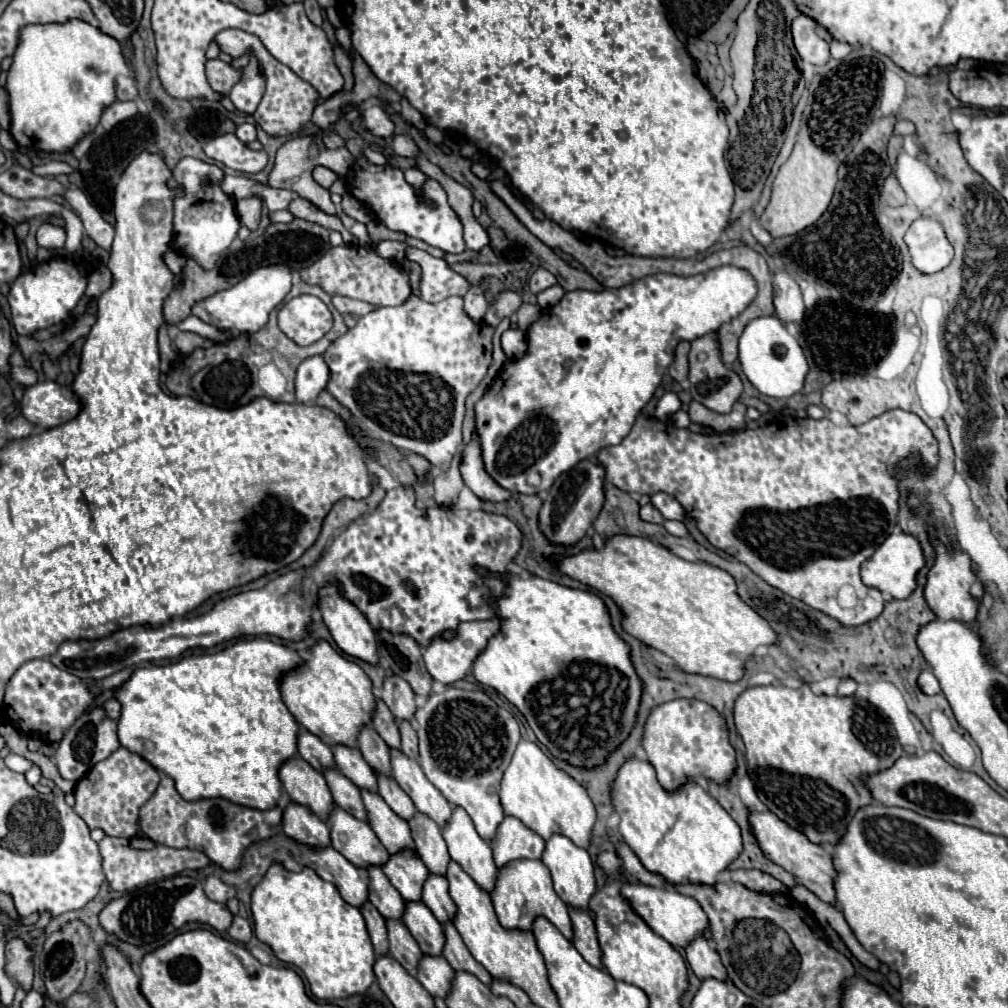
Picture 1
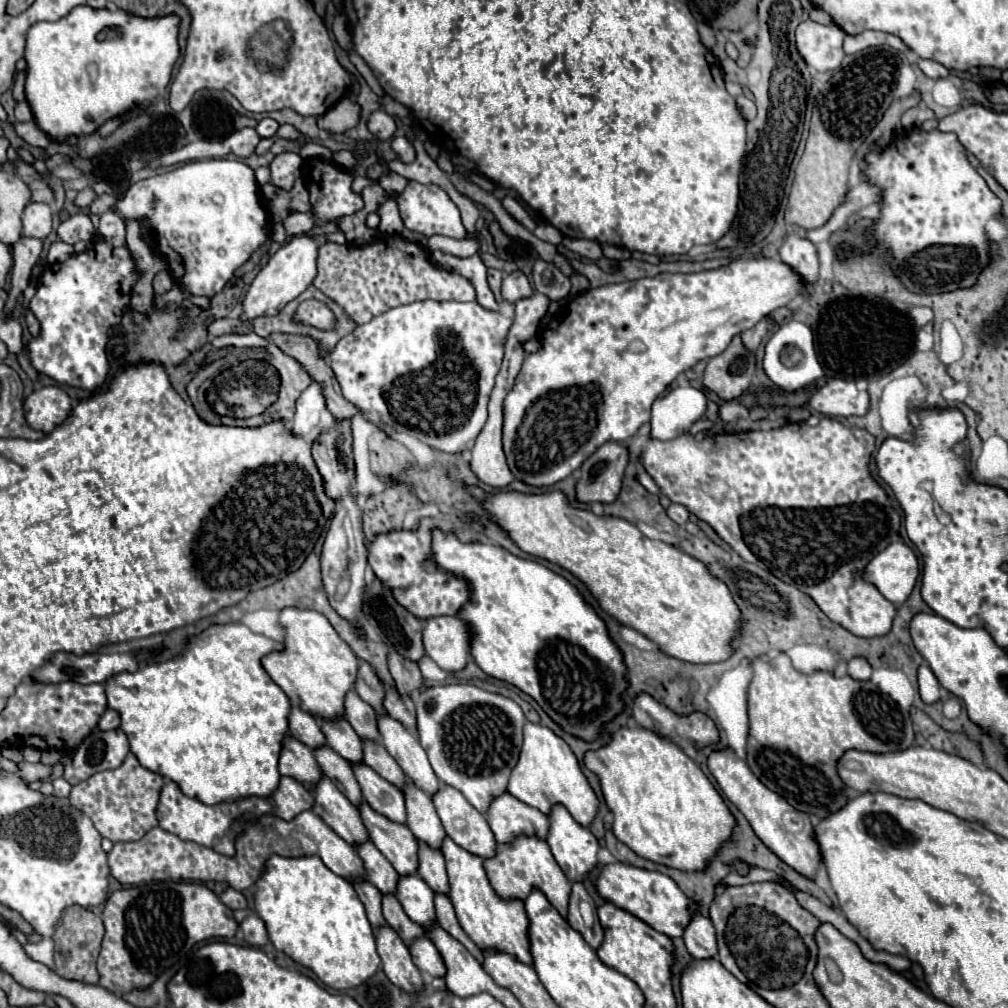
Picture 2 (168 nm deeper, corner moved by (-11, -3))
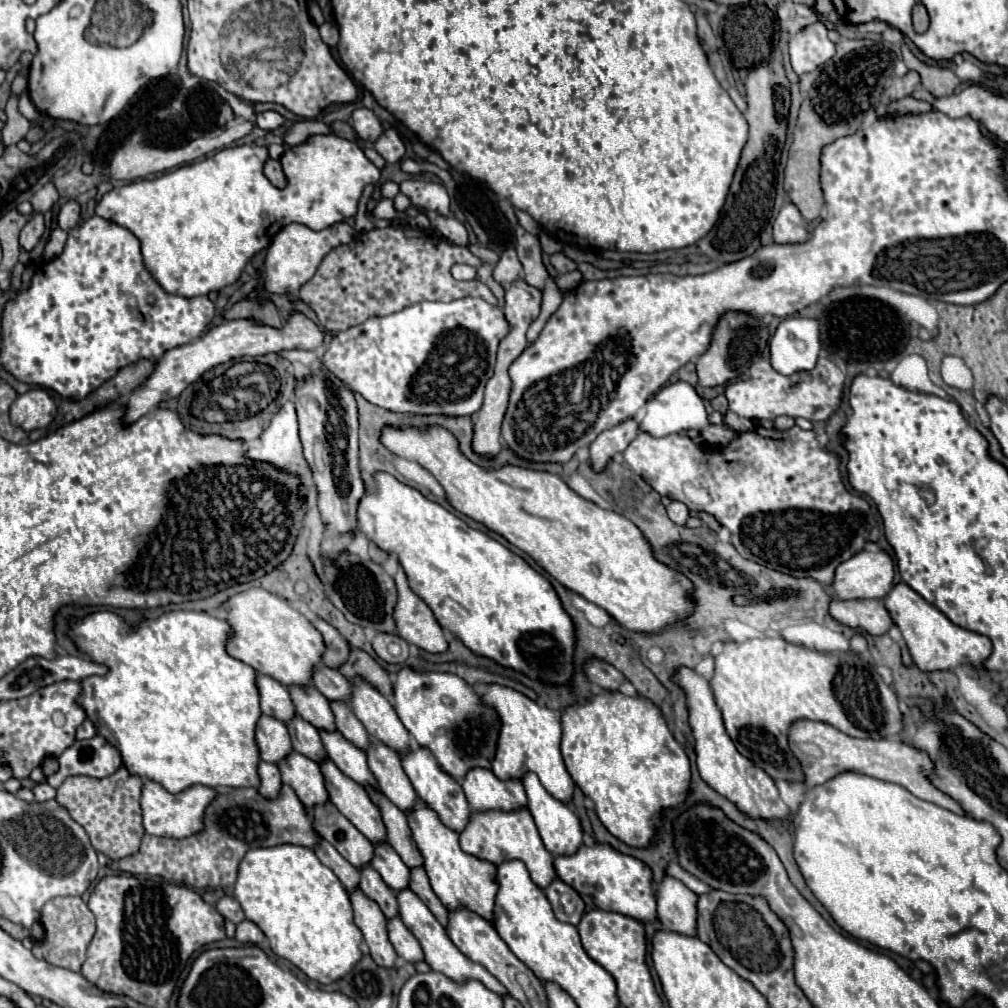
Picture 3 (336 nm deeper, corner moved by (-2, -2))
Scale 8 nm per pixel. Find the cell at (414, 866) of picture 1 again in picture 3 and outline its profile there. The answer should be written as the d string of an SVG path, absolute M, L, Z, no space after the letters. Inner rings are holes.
M332 760L320 764L324 774L324 784L330 794L330 802L372 842L382 844L386 842L386 826L382 822L380 808L370 800L368 792L356 784L354 780L346 778Z

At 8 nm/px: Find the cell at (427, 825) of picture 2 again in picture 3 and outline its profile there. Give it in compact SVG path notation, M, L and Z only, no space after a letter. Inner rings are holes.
M374 742L374 746L370 746L370 754L366 756L372 774L376 776L382 788L382 794L402 812L412 812L418 804L418 794L414 792L412 782L402 770L400 756L380 742Z

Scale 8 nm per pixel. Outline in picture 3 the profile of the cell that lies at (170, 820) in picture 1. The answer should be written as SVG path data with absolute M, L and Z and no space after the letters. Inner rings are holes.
M146 780L142 788L142 816L144 816L144 830L156 836L168 838L188 838L192 834L200 834L204 830L204 814L206 808L216 800L216 790L206 786L190 786L180 794L170 794L162 784L154 780Z

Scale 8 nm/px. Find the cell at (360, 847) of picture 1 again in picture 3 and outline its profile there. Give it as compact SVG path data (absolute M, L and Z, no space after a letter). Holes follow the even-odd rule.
M292 752L278 764L278 768L282 772L282 782L296 792L296 796L306 808L314 808L328 802L324 776L316 762L298 752Z

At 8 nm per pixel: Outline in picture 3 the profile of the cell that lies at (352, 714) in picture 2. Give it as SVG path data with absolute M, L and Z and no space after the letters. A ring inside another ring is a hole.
M324 664L314 668L314 686L318 692L322 692L330 702L346 702L352 700L352 686L350 682L338 672Z

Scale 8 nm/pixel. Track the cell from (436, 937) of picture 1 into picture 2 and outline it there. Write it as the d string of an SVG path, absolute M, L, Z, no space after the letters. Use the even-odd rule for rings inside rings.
M417 873L399 875L395 897L403 905L405 913L421 927L429 927L435 921L433 889Z

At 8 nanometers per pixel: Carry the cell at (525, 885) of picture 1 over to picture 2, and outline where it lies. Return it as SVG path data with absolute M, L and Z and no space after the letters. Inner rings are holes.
M519 835L509 843L497 843L495 855L489 859L483 859L483 867L487 871L487 877L493 885L493 889L509 899L509 897L517 897L517 899L525 899L531 893L531 887L539 887L545 897L549 899L549 903L559 909L559 913L563 917L567 917L567 901L571 895L571 881L565 877L563 869L557 865L549 845L545 839L539 839L535 835Z

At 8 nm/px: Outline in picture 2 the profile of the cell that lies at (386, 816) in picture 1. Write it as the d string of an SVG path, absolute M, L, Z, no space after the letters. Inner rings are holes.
M359 761L359 763L351 763L355 779L361 787L363 799L381 815L385 815L391 821L397 823L405 823L407 815L405 815L405 801L403 801L403 793L393 785L387 783L387 779L383 779L377 771L373 771L371 767L367 767L367 763Z

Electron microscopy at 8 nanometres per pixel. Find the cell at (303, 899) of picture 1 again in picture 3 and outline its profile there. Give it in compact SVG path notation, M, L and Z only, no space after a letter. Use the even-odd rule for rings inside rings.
M282 844L250 850L238 868L234 898L268 938L276 956L290 960L308 978L332 984L344 978L362 958L362 932L354 924L352 904L342 882L310 848Z

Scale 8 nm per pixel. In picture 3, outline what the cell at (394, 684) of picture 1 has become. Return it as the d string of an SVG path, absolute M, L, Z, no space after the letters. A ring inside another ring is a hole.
M378 634L374 640L372 640L372 648L374 652L388 664L404 664L406 658L408 658L408 644L398 636L398 634ZM390 644L398 644L400 646L400 654L394 656L390 652Z

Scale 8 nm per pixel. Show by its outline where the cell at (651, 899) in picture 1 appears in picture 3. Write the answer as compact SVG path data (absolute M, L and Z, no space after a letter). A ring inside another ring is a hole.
M596 844L594 848L582 846L574 856L558 856L554 860L554 868L560 880L572 886L578 894L588 894L594 898L594 904L600 910L620 912L640 922L656 920L656 892L652 886L652 870L644 862L618 854L610 846Z

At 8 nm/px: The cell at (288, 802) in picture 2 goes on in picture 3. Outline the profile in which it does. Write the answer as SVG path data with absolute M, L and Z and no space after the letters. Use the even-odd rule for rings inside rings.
M260 762L258 774L260 774L260 780L262 780L258 792L268 800L276 798L280 794L280 786L282 786L282 776L280 776L278 766L270 764L270 762Z

